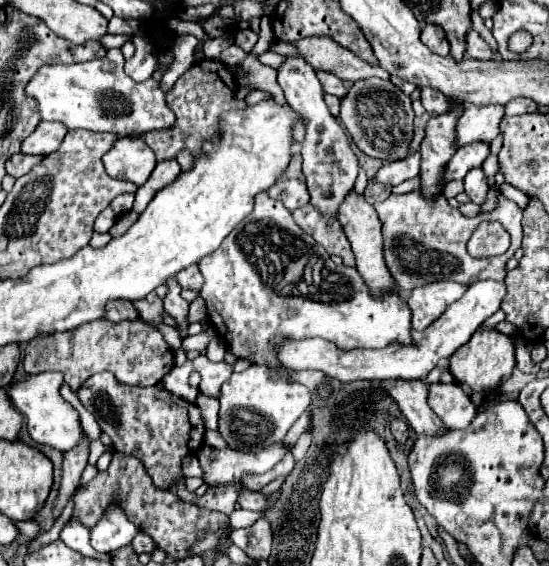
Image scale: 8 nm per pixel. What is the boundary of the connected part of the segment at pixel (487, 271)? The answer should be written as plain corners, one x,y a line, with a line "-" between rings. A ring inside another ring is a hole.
422,190
408,194
390,194
384,202
374,204
374,208
382,220
386,264
402,292
410,292
416,286
440,280
452,280
464,286
470,286
472,282
486,278
504,282
504,264
514,256
522,242
522,210
504,196
498,198
498,208
492,214
480,214
476,218
464,218
456,208
450,208
446,198
440,194
436,194
432,200
426,200
-
480,222
500,222
504,230
510,234
512,244
498,258
476,260
466,250
464,260
464,236
468,242

